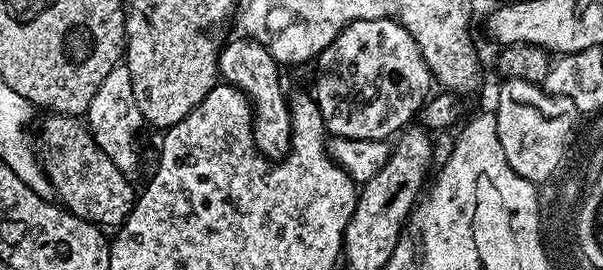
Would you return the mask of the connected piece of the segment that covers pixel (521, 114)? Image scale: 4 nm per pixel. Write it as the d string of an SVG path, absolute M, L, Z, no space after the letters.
M509 78L503 82L494 114L498 125L498 141L502 141L507 163L523 179L535 183L551 180L554 177L552 167L558 161L567 139L573 138L575 132L572 130L576 127L578 112L574 101L551 95L538 83Z

